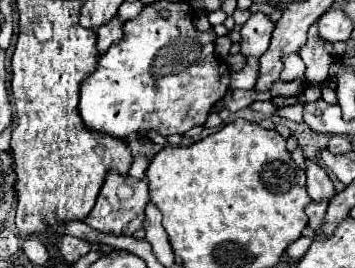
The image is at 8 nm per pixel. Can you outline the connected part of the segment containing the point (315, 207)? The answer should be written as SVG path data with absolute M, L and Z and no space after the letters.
M311 201L305 211L307 211L307 217L309 217L309 227L315 231L315 233L321 233L321 223L323 223L323 215L327 211L328 203L326 201Z

